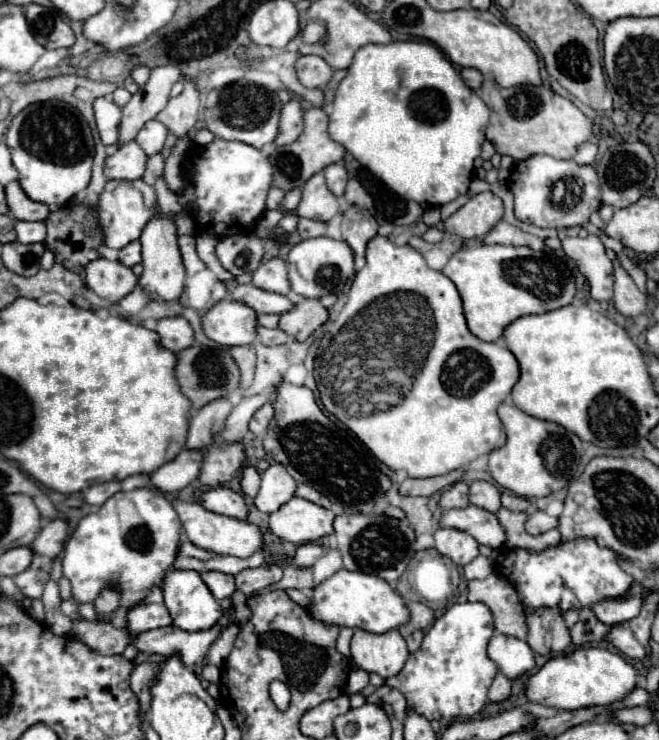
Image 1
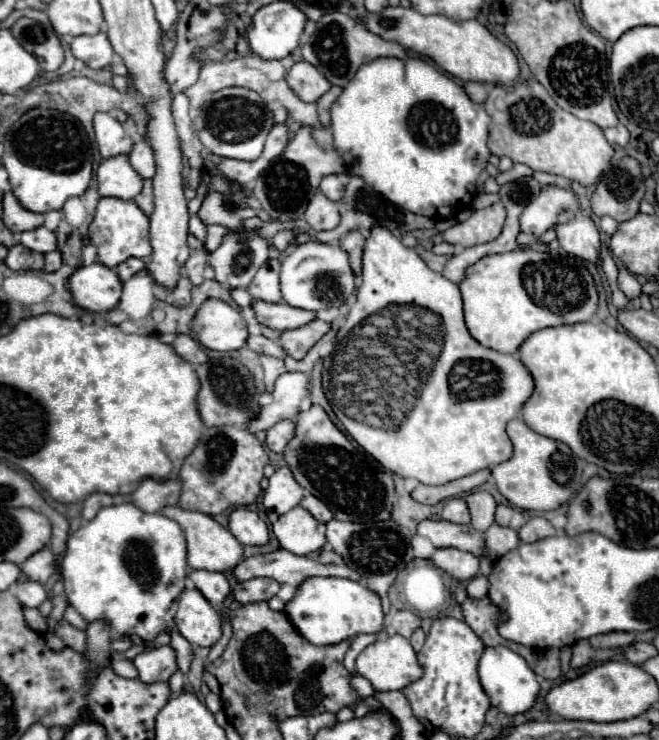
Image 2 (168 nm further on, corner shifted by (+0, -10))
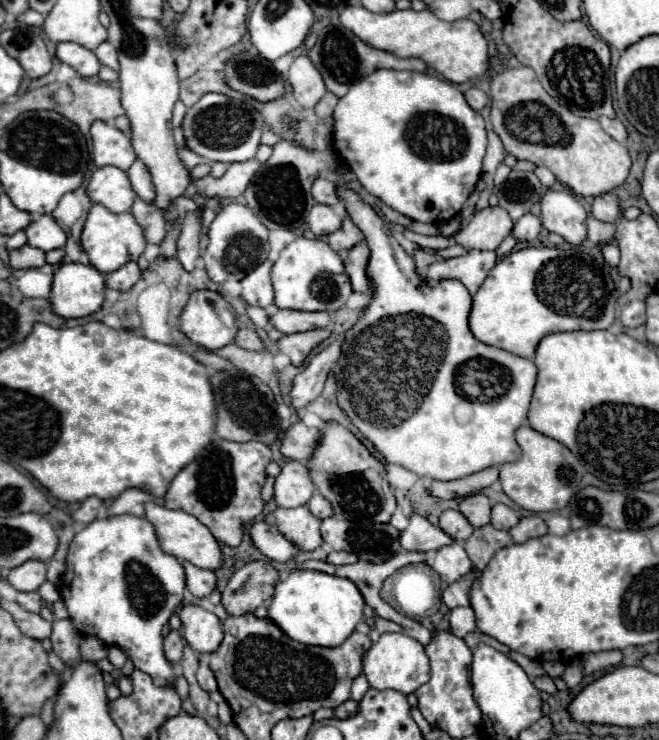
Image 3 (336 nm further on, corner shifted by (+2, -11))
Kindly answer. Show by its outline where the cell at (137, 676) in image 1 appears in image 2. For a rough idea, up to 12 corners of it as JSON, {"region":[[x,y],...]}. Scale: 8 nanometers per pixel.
{"region":[[170,645],[134,657],[144,683],[168,681],[176,671]]}

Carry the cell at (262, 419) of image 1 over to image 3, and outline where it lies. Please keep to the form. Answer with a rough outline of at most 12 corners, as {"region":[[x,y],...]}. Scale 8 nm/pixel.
{"region":[[296,422],[284,432],[280,452],[306,462],[318,428]]}

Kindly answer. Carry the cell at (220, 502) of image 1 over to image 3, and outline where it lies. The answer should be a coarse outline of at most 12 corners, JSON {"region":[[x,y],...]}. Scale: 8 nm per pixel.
{"region":[[254,522],[250,538],[270,560],[288,562],[298,548],[272,524]]}

